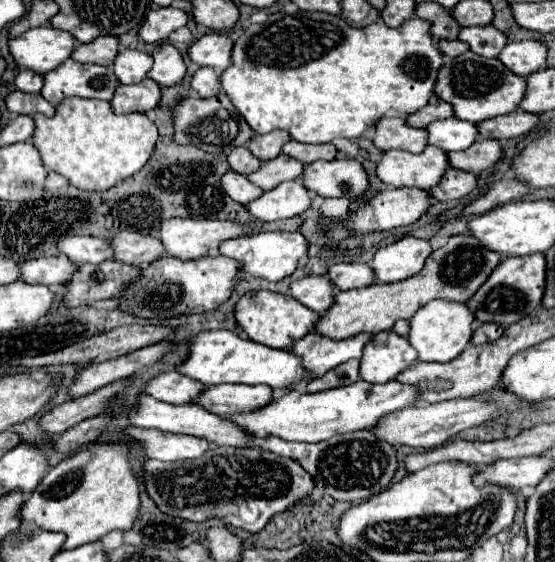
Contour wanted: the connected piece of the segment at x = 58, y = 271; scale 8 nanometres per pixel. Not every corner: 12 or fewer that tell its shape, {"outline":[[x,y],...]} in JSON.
{"outline":[[66,256],[38,258],[22,264],[28,284],[68,284],[78,270]]}

